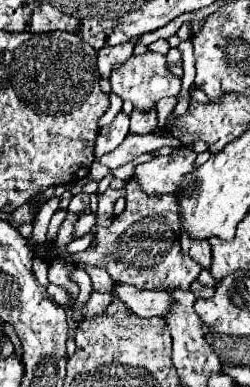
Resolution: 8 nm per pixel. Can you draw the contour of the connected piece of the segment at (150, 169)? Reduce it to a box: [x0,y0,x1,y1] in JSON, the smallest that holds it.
[135,148,195,194]

